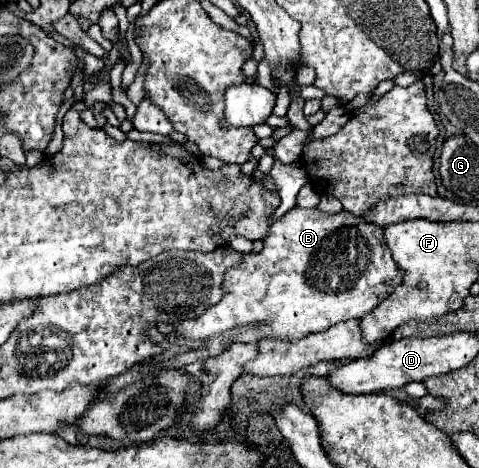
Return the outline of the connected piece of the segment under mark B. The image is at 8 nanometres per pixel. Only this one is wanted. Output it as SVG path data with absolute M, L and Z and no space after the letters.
M292 208L280 220L276 220L266 236L262 252L242 254L242 262L236 268L226 270L222 282L222 300L206 308L198 318L184 320L174 326L174 336L182 340L210 340L218 334L226 334L234 328L246 328L246 332L234 336L234 342L258 342L266 338L294 342L306 334L324 332L332 324L358 318L370 312L378 302L382 302L390 288L400 284L402 274L390 256L390 250L382 242L382 228L354 216L346 210L328 214L316 208Z

